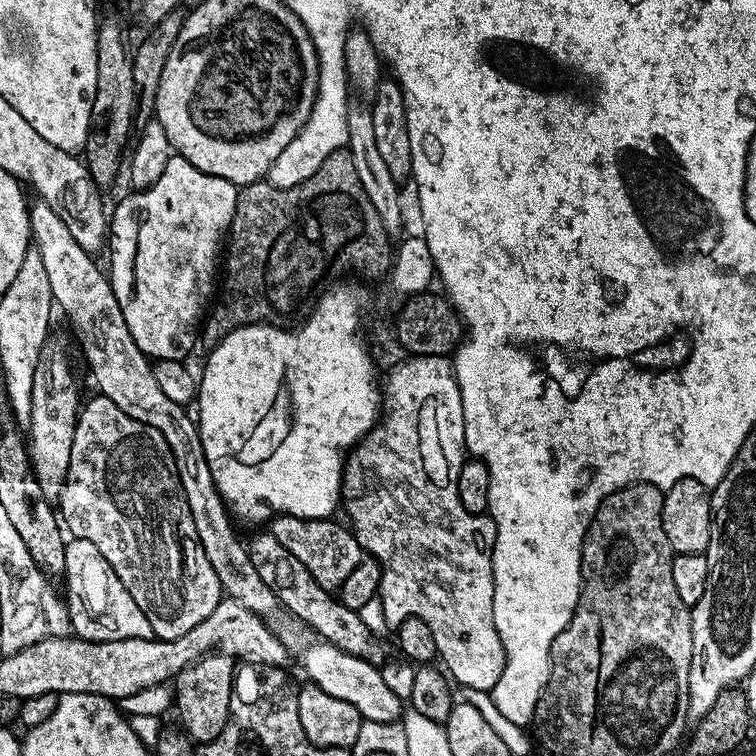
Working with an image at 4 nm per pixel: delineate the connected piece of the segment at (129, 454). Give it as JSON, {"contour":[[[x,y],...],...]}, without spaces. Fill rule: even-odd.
{"contour":[[[93,396],[76,417],[70,466],[58,497],[59,519],[75,539],[92,543],[98,554],[110,562],[122,586],[126,586],[135,611],[140,611],[152,627],[150,632],[155,639],[180,638],[214,613],[222,599],[218,574],[214,574],[214,566],[210,566],[206,550],[202,550],[202,542],[198,542],[198,530],[194,530],[190,506],[186,506],[186,494],[182,494],[178,482],[176,463],[162,434],[130,418],[130,414],[122,414],[110,398]]]}

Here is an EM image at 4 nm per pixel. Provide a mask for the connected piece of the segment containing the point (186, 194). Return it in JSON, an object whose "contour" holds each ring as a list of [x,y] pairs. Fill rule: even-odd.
{"contour":[[[174,154],[170,158],[170,162],[166,162],[166,170],[162,170],[162,178],[158,178],[158,182],[154,182],[149,188],[129,191],[129,196],[116,209],[111,209],[110,248],[112,244],[112,272],[110,268],[110,279],[112,281],[112,289],[114,290],[114,298],[118,298],[118,306],[122,310],[122,318],[126,318],[126,326],[130,326],[130,334],[134,338],[134,342],[138,342],[138,350],[142,350],[144,355],[153,361],[184,360],[187,357],[187,352],[195,346],[196,340],[198,344],[197,332],[201,327],[202,317],[205,315],[206,309],[213,299],[212,287],[215,284],[217,287],[218,284],[216,255],[219,252],[221,255],[222,245],[225,243],[226,237],[229,235],[232,227],[232,215],[236,209],[237,191],[237,185],[232,184],[226,178],[208,176],[202,170],[198,170],[198,166],[186,162],[186,158]]]}

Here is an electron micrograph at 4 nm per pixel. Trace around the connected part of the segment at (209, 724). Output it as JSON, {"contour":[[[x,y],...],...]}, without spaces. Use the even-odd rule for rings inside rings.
{"contour":[[[209,654],[186,666],[175,676],[174,708],[175,711],[180,711],[179,723],[183,731],[187,732],[189,740],[197,745],[203,746],[216,740],[226,726],[230,714],[233,671],[233,657]]]}

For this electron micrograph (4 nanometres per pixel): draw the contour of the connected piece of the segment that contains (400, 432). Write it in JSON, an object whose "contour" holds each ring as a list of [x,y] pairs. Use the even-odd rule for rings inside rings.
{"contour":[[[409,355],[408,360],[396,364],[388,372],[388,381],[382,384],[382,419],[372,431],[361,438],[348,454],[344,462],[344,481],[340,484],[340,495],[342,497],[342,512],[352,519],[351,531],[357,542],[371,559],[378,561],[382,569],[380,579],[379,599],[382,602],[382,611],[386,614],[386,622],[389,629],[395,630],[406,622],[406,618],[417,616],[434,630],[434,642],[439,659],[444,659],[443,667],[447,675],[457,685],[464,688],[473,688],[476,692],[491,693],[492,687],[498,682],[498,678],[504,669],[504,647],[502,638],[498,638],[498,630],[494,626],[494,574],[492,573],[492,551],[496,541],[496,527],[491,516],[468,512],[466,506],[458,498],[458,474],[462,470],[466,459],[464,446],[464,419],[462,418],[462,394],[458,390],[454,364],[446,356],[414,356]]]}

